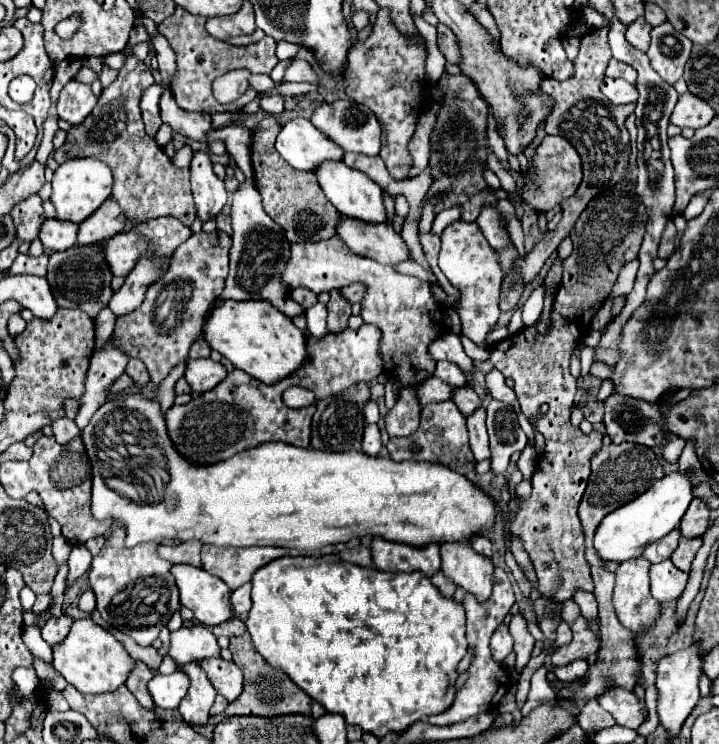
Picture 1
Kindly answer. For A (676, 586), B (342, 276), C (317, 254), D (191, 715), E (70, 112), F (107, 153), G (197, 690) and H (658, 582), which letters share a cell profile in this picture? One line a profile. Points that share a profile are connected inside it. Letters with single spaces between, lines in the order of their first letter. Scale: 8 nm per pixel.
A H
B C
D G
E
F

